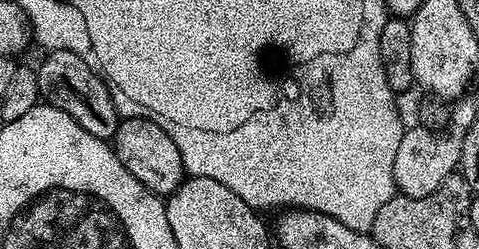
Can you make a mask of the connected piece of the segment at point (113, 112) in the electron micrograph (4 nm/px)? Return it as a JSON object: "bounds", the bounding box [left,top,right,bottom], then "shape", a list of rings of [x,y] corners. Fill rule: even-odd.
{"bounds":[37,51,121,140],"shape":[[[48,51],[42,57],[43,64],[37,67],[42,98],[50,106],[60,107],[62,111],[69,113],[69,117],[73,117],[73,121],[77,121],[81,129],[93,133],[93,137],[114,140],[121,116],[113,105],[113,97],[99,72],[81,57],[77,57],[77,53]]]}

